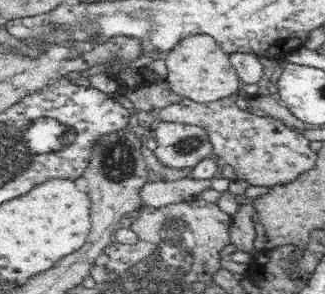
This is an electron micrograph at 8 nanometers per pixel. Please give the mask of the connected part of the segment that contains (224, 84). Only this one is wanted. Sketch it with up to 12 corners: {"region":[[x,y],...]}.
{"region":[[207,35],[168,53],[165,81],[199,104],[241,93],[242,76]]}

